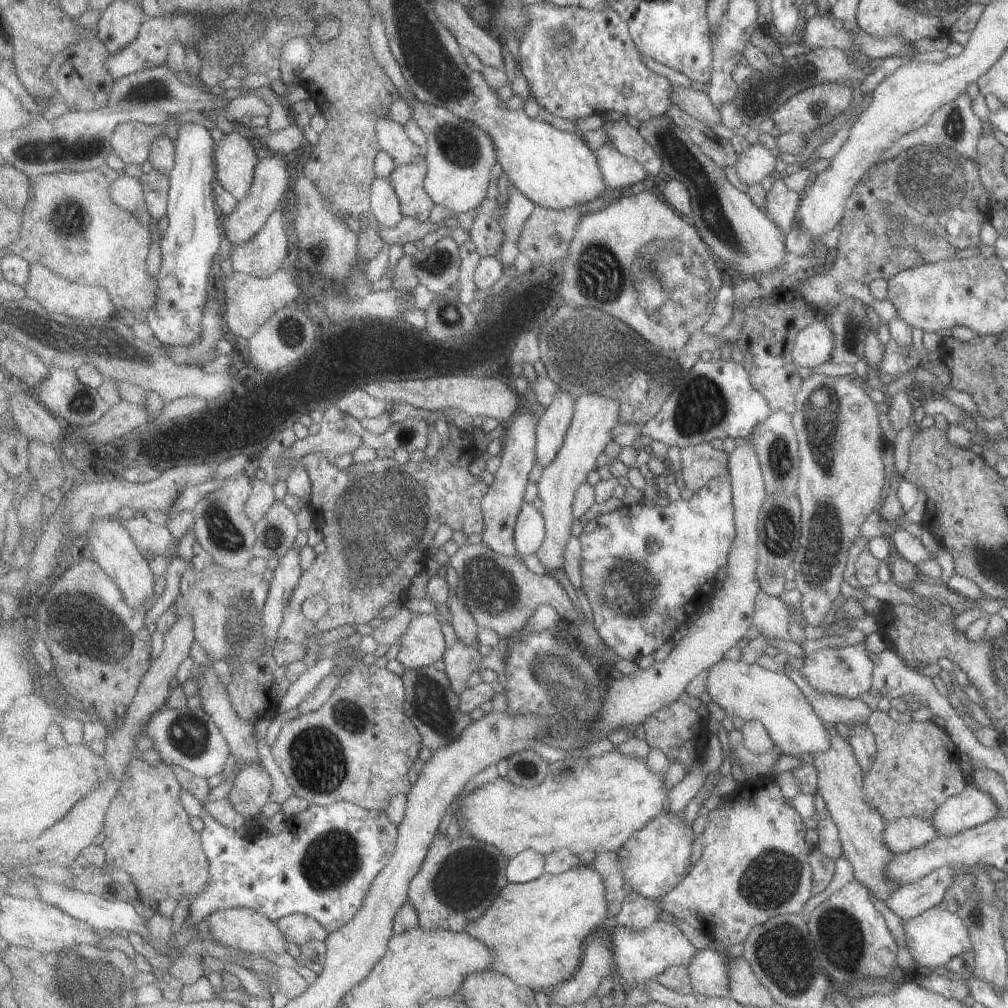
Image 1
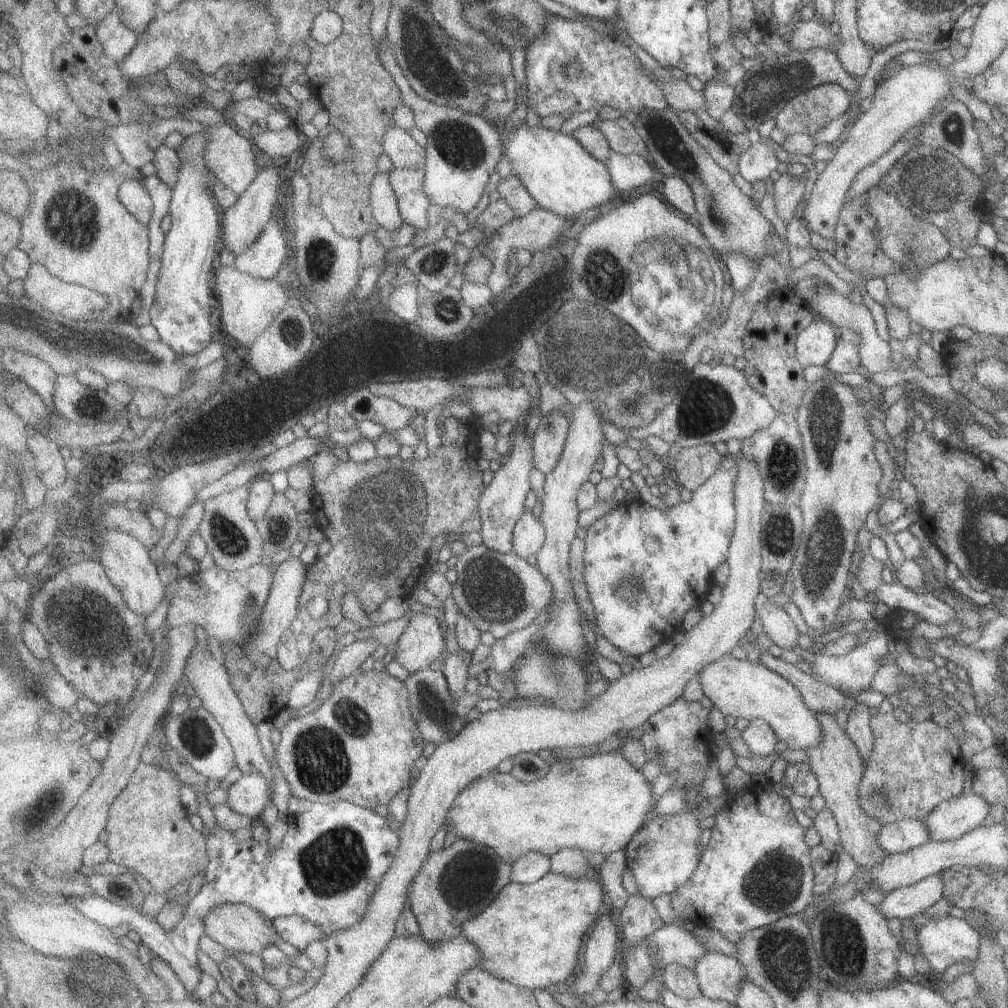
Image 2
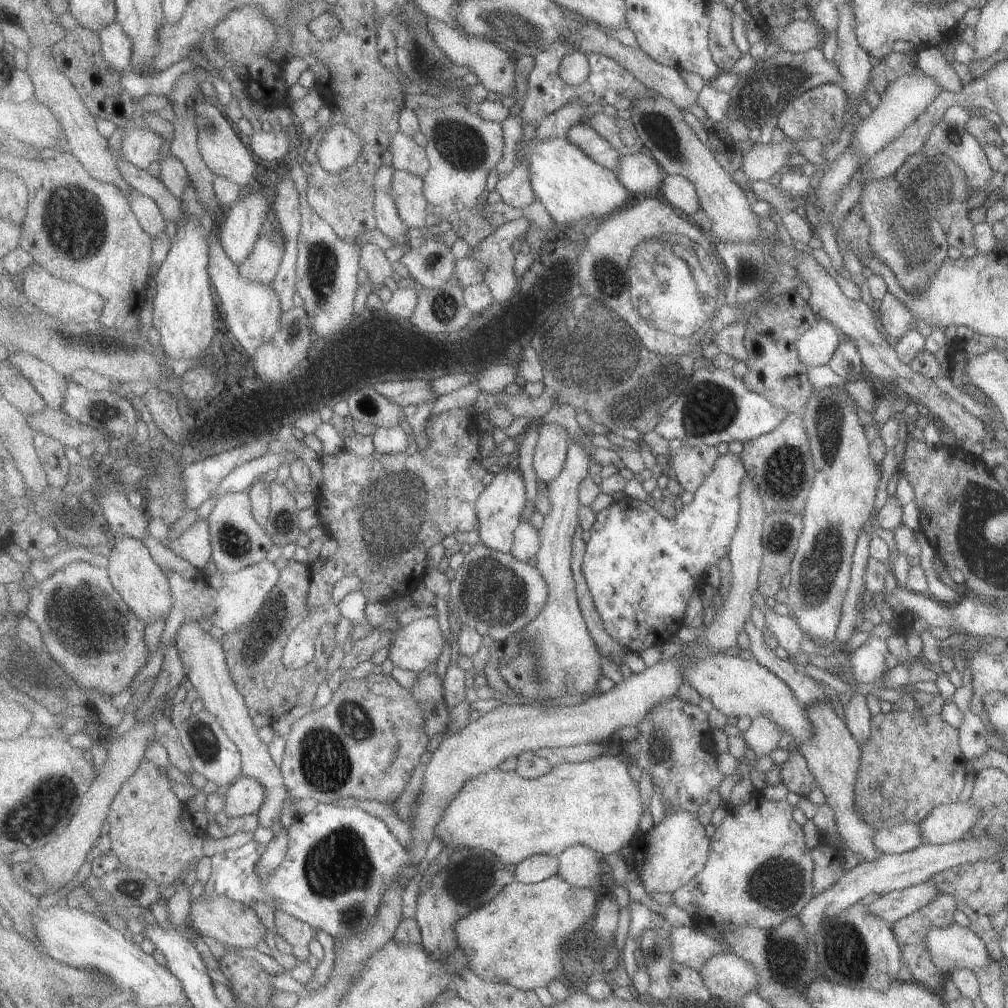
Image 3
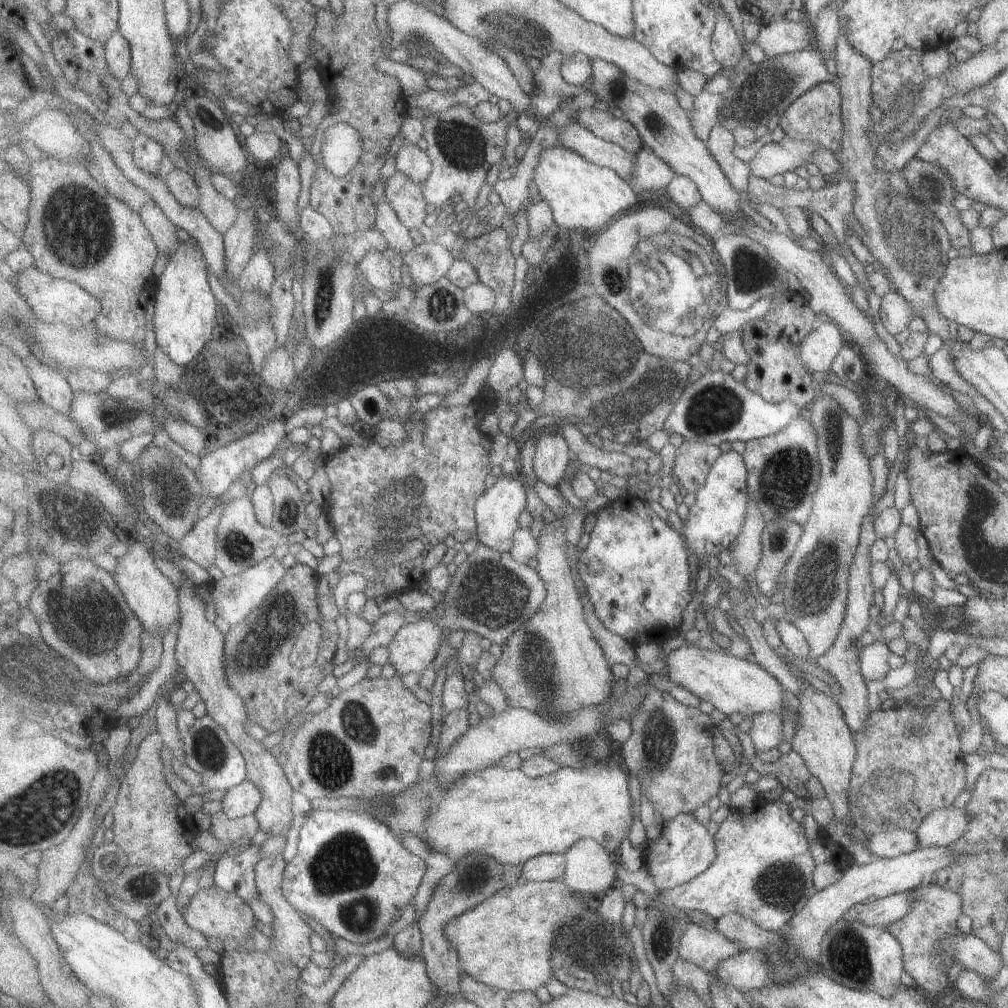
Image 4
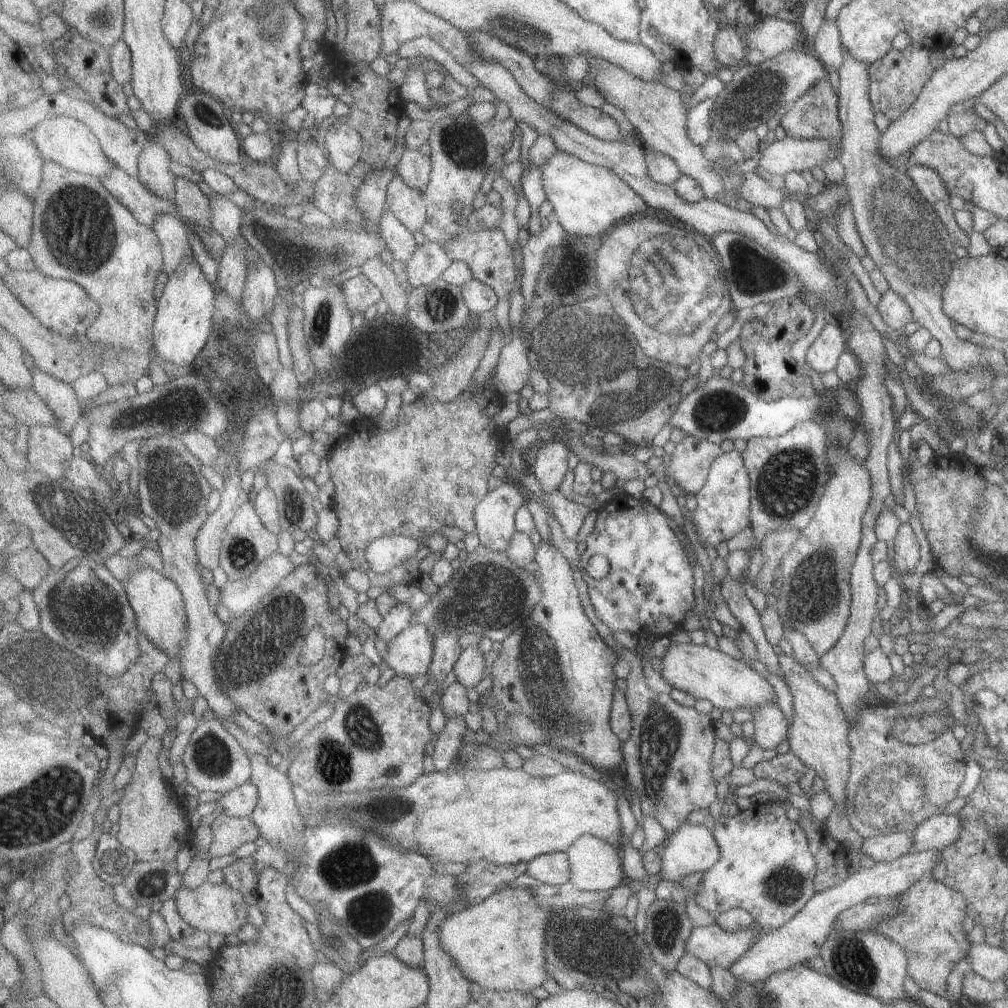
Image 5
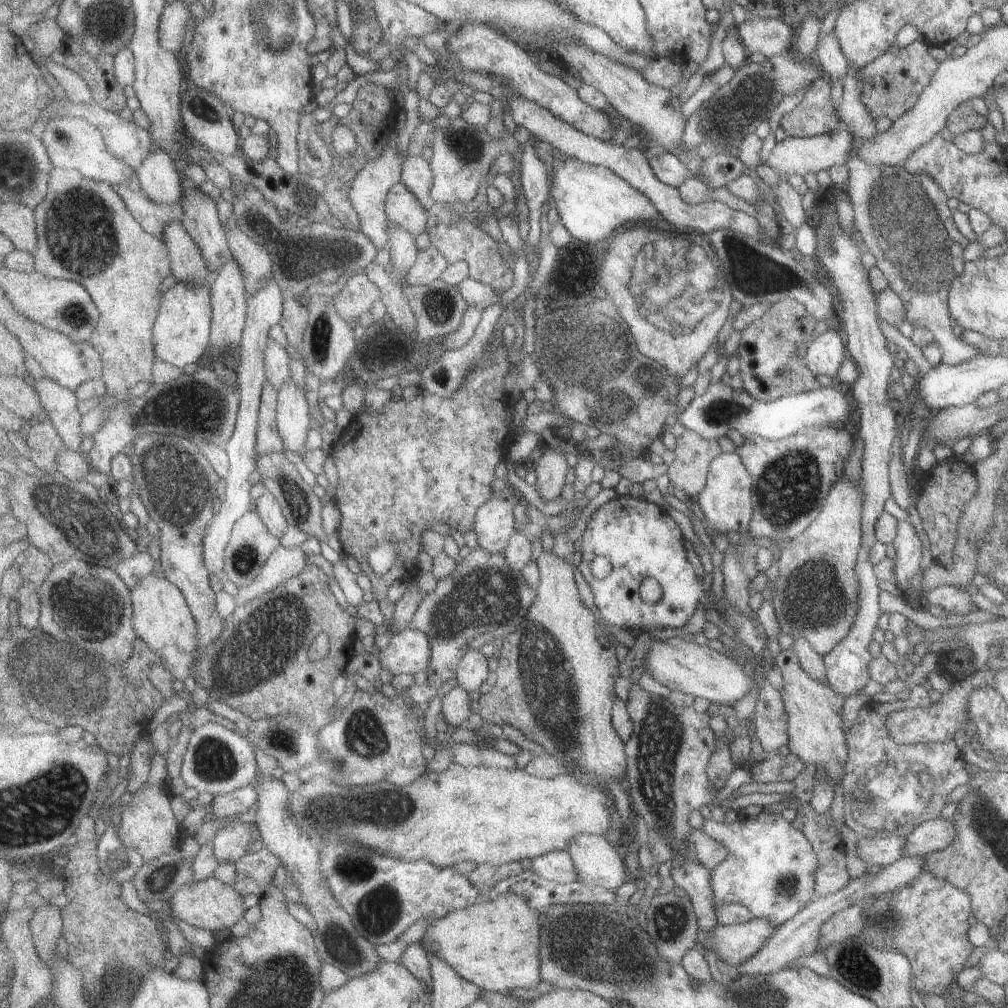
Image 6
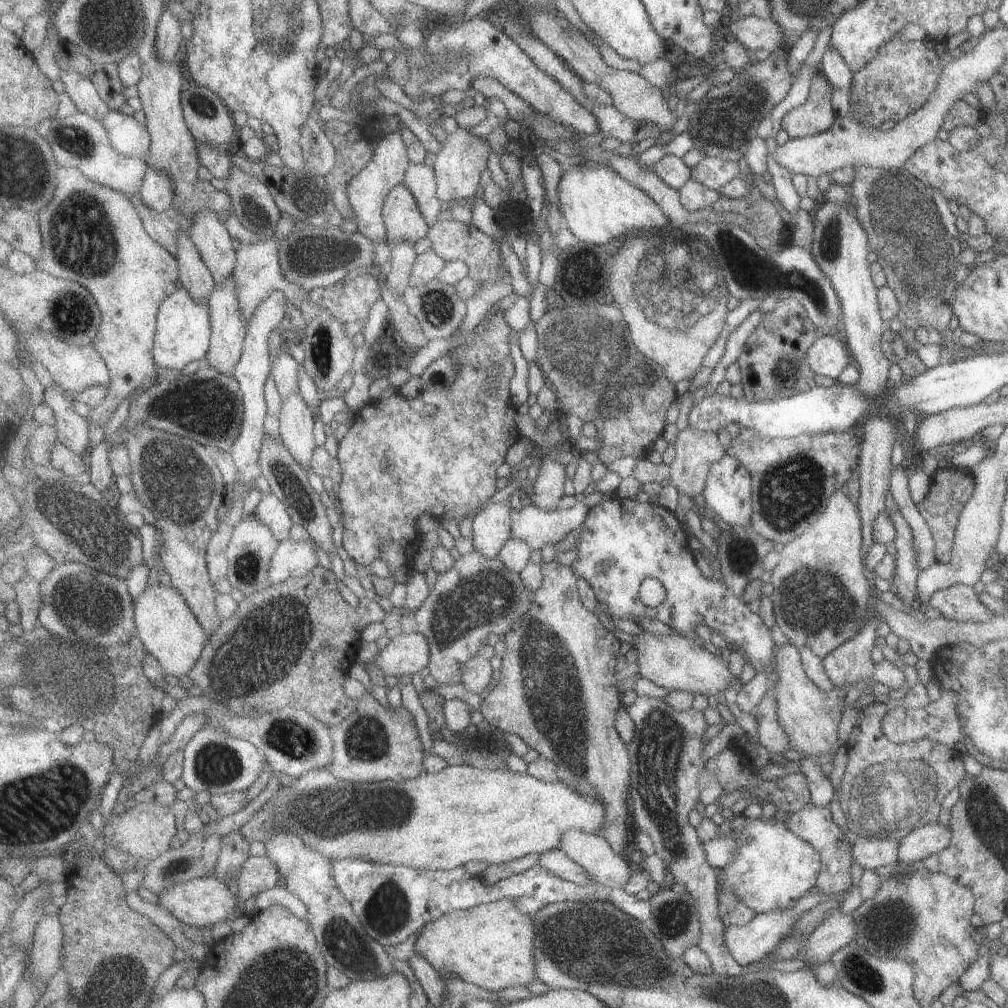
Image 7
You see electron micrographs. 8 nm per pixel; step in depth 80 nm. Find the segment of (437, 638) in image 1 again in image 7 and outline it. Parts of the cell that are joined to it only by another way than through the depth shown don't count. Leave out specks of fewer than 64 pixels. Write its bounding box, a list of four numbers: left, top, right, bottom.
[375,633,430,677]

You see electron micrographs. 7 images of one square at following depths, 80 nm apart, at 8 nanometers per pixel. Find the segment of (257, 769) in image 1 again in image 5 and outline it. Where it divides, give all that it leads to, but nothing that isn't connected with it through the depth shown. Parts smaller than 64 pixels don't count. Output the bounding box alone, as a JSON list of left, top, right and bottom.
[216,780,259,817]

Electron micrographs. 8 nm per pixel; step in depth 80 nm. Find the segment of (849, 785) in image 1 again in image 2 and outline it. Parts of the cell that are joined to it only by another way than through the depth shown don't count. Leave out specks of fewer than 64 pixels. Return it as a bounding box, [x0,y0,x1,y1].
[804,713,887,869]

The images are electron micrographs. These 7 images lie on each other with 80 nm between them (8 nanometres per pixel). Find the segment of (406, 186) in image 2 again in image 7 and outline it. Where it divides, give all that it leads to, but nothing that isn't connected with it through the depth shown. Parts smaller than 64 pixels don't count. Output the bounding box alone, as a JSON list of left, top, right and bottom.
[383,183,430,248]

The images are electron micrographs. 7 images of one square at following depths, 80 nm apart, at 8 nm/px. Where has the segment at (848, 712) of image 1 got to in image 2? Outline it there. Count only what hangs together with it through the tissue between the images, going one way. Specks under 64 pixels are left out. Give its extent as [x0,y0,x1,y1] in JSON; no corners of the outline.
[760,651,856,714]

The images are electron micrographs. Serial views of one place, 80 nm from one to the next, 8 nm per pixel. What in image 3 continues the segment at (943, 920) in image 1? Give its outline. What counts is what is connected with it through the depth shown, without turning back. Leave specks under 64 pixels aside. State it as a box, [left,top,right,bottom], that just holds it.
[924,922,991,975]

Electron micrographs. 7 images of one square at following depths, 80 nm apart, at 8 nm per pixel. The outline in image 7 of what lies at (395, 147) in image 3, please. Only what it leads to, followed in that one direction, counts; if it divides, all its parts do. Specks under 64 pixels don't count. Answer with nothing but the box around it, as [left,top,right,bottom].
[403,162,445,228]

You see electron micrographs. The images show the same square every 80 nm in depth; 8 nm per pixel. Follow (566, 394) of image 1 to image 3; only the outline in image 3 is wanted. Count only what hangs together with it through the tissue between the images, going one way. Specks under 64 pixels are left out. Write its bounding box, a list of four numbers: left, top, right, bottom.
[534,422,570,483]

